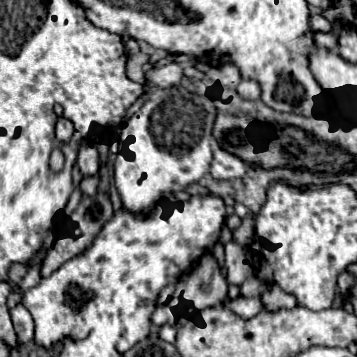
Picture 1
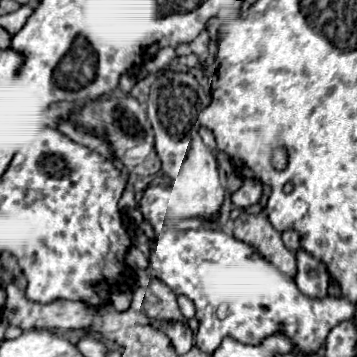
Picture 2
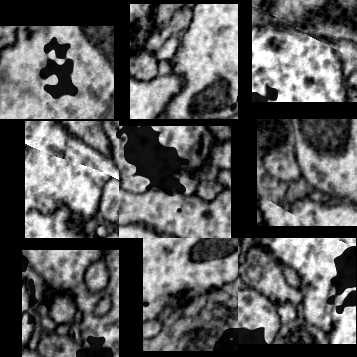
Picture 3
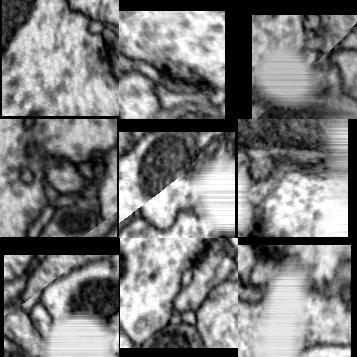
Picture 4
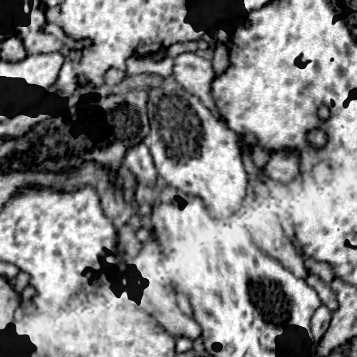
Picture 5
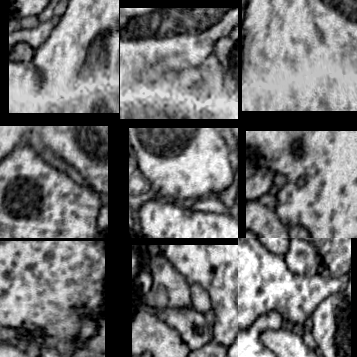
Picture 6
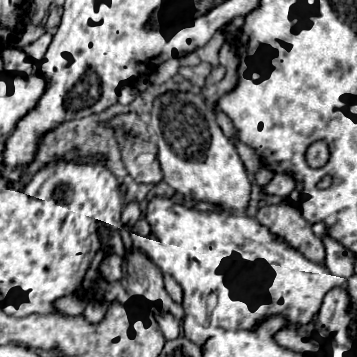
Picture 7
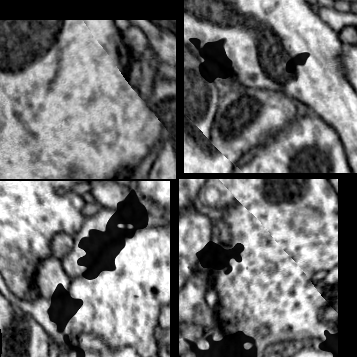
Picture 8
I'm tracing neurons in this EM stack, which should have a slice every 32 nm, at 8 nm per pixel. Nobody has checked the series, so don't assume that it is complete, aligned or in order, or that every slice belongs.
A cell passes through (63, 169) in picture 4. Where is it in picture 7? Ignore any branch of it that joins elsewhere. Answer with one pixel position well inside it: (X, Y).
(282, 183)

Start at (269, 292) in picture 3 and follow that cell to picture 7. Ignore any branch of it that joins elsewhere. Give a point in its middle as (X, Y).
(145, 284)

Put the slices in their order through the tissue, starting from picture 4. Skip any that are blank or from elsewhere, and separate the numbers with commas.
4, 5, 1, 3, 7, 2, 6, 8

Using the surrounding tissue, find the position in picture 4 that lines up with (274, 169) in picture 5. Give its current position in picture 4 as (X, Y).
(71, 182)

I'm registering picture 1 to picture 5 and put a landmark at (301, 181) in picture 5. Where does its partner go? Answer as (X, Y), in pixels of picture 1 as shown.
(70, 170)

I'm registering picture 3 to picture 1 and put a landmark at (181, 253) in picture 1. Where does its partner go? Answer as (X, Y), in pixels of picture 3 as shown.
(280, 242)

